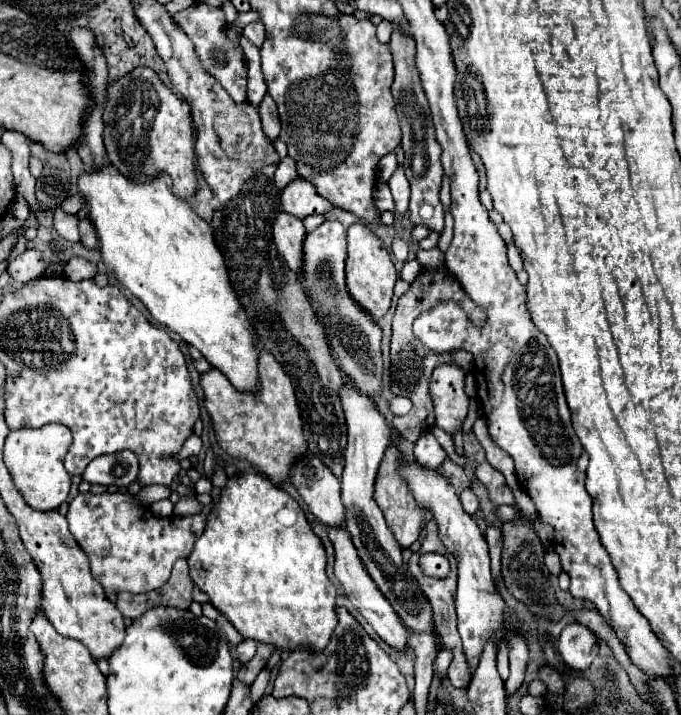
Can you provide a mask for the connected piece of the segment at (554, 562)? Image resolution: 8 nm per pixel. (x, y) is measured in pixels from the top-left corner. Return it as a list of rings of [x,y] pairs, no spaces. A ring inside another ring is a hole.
[[[548,549],[548,551],[546,551],[546,557],[544,557],[544,563],[546,563],[546,567],[548,567],[548,571],[550,571],[552,575],[560,575],[562,567],[560,567],[560,559],[558,559],[558,553],[556,553],[556,551]]]

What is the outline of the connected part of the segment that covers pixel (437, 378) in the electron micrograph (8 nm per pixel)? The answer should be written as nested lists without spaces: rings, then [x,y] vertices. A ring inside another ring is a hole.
[[[440,365],[434,369],[430,393],[434,397],[436,427],[448,435],[462,431],[468,415],[468,397],[464,393],[464,371],[456,365]]]

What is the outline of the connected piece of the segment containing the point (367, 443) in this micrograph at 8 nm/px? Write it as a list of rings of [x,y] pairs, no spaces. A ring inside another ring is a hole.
[[[348,381],[344,383],[340,391],[346,423],[348,423],[348,447],[346,447],[346,465],[342,473],[342,505],[344,505],[344,527],[350,533],[354,547],[358,549],[370,577],[376,581],[380,591],[386,595],[394,611],[400,615],[404,625],[408,625],[414,631],[420,633],[434,633],[432,627],[432,609],[422,595],[418,583],[412,579],[412,575],[406,571],[406,565],[402,561],[402,549],[392,537],[384,515],[374,501],[374,479],[380,467],[380,461],[390,445],[390,427],[380,411],[362,395],[356,391]]]

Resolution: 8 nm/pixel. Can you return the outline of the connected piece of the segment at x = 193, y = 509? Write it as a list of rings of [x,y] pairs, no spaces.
[[[195,496],[181,497],[175,505],[174,514],[178,516],[187,516],[202,513],[204,506],[200,504]]]

